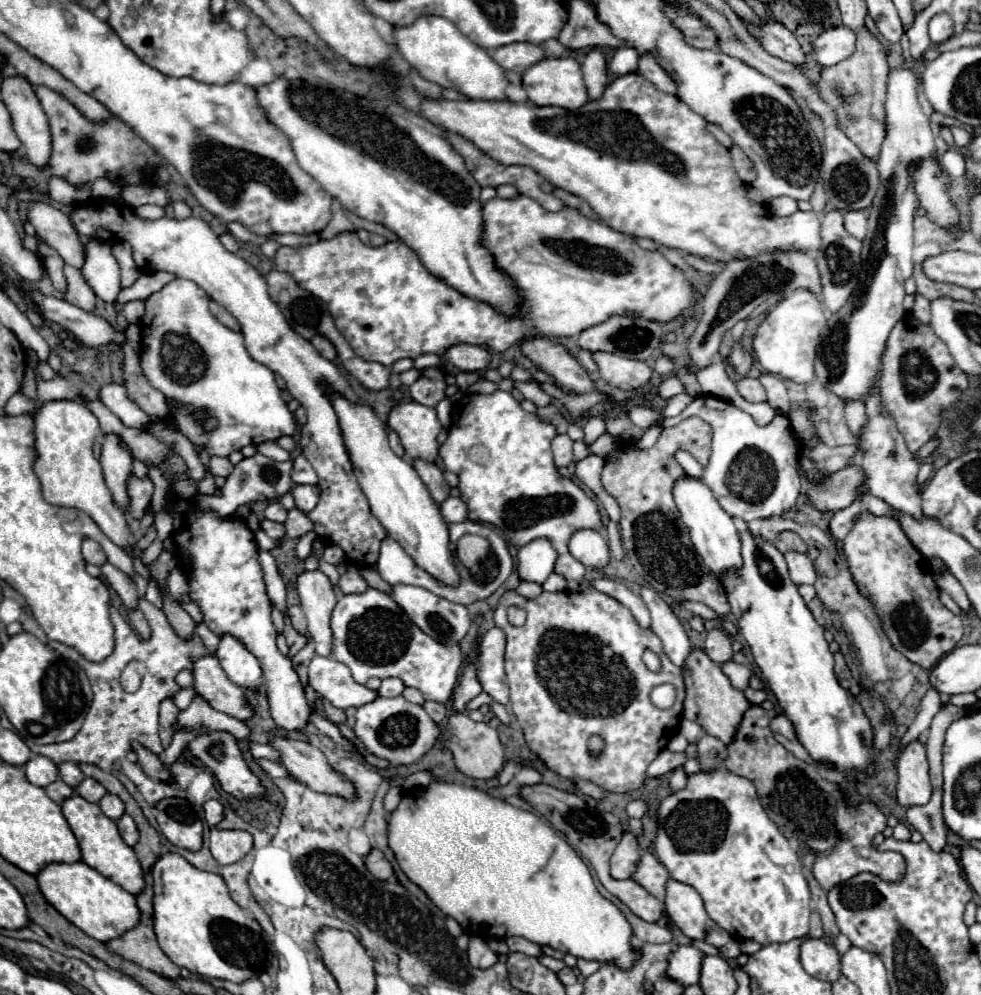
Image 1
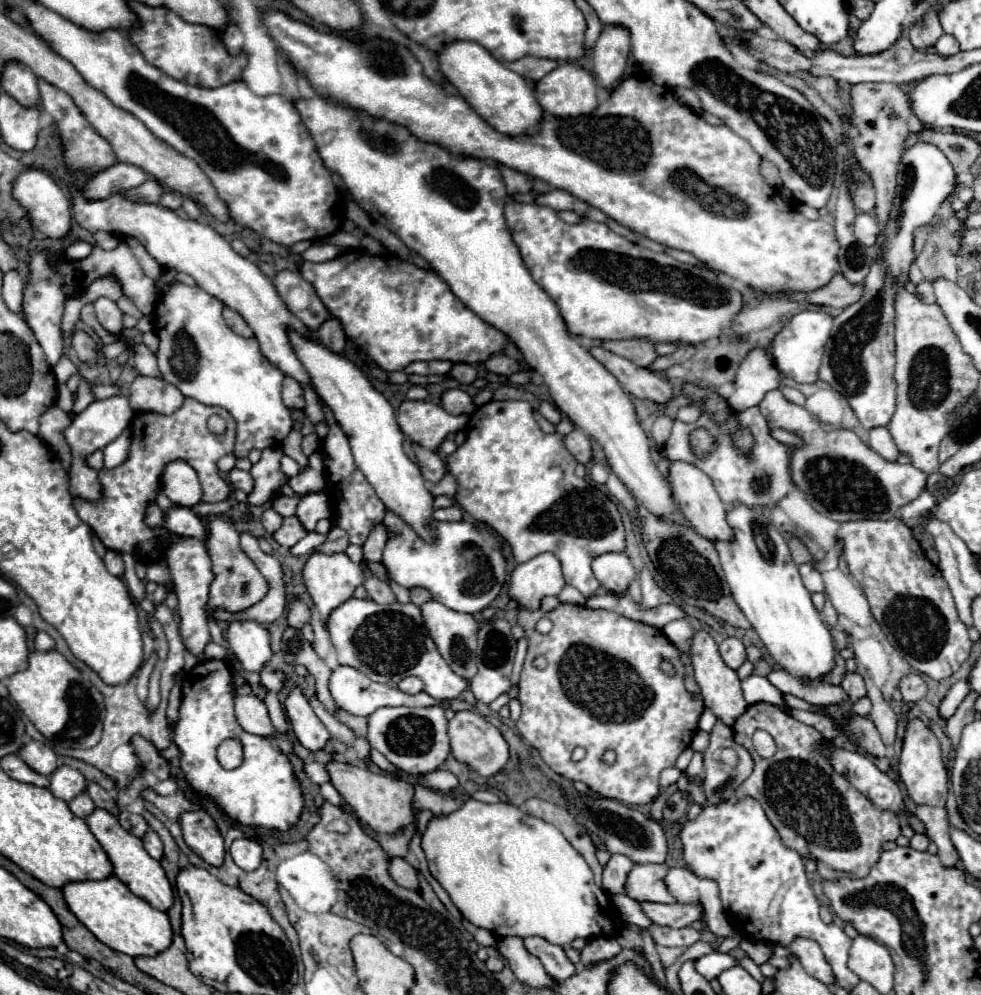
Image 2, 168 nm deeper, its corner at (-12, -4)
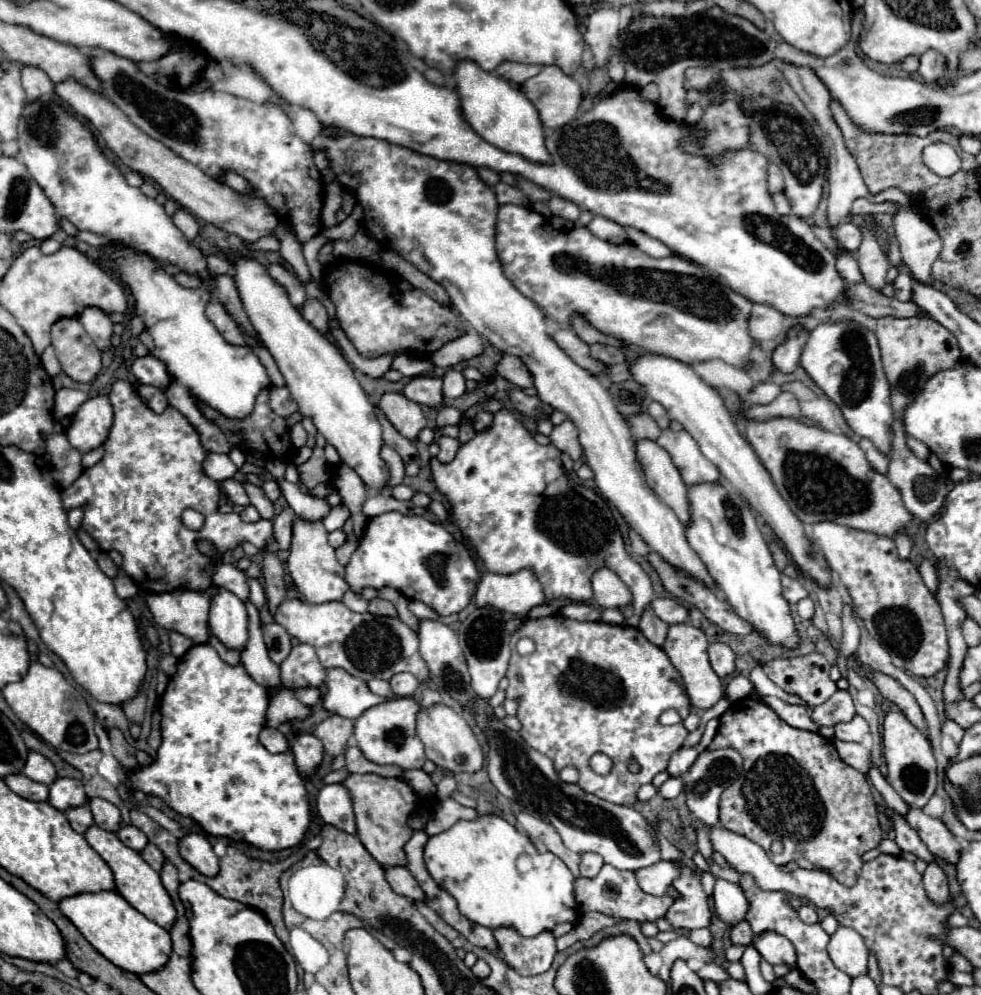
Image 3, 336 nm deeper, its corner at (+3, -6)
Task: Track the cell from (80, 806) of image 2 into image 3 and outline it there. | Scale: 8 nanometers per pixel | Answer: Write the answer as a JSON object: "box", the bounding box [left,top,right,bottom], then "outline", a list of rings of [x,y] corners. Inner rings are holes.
{"box":[65,806,93,834],"outline":[[[77,806],[77,808],[69,808],[65,810],[65,816],[71,824],[71,828],[79,834],[83,834],[91,824],[93,824],[93,816],[91,816],[91,810],[89,806]]]}

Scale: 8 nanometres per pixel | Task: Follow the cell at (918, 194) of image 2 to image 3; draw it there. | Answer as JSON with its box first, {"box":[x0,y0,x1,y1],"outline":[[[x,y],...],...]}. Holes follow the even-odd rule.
{"box":[801,320,893,454],"outline":[[[841,320],[841,322],[825,322],[811,330],[809,342],[801,356],[801,368],[809,374],[809,378],[841,408],[845,422],[851,426],[851,430],[857,436],[869,438],[881,452],[889,454],[889,442],[893,438],[891,422],[893,422],[893,410],[889,400],[889,382],[885,378],[883,366],[881,366],[881,352],[875,338],[875,332],[867,326],[857,326],[855,320]]]}

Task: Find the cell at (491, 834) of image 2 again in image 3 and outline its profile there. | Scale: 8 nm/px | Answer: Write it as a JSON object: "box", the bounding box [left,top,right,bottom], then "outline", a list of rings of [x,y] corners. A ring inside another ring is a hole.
{"box":[425,814,579,936],"outline":[[[483,814],[483,816],[477,816],[475,820],[459,820],[455,826],[451,826],[449,830],[441,832],[441,834],[435,834],[435,836],[429,836],[427,844],[425,844],[425,864],[427,864],[427,872],[431,874],[431,878],[439,884],[439,888],[443,888],[445,892],[449,892],[455,900],[457,900],[457,908],[459,912],[469,918],[471,922],[479,924],[479,926],[485,926],[485,928],[513,928],[517,930],[519,936],[539,936],[541,932],[547,932],[547,930],[553,930],[557,924],[565,924],[565,922],[571,922],[575,924],[577,918],[579,918],[579,902],[575,900],[575,888],[573,888],[573,882],[575,882],[575,876],[571,874],[571,870],[565,866],[565,862],[561,858],[557,858],[553,852],[539,852],[537,844],[525,836],[523,832],[519,832],[513,824],[509,824],[505,818],[497,816],[497,814]]]}

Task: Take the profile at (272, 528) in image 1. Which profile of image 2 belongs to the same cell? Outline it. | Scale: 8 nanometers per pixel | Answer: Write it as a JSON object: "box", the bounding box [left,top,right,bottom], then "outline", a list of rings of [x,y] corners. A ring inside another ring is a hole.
{"box":[262,508,282,534],"outline":[[[272,508],[264,510],[264,514],[262,514],[262,526],[266,528],[268,534],[276,532],[280,528],[280,524],[282,524],[282,516],[278,512],[274,512]]]}

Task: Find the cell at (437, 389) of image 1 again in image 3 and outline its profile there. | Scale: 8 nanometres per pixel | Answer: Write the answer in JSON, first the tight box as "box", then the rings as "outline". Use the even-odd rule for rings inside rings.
{"box":[437,406,461,426],"outline":[[[443,406],[437,414],[437,426],[447,426],[447,424],[459,424],[461,420],[461,412],[453,406]]]}

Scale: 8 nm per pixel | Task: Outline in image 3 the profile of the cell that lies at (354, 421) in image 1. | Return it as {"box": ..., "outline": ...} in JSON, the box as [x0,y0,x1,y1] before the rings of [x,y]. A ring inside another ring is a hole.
{"box":[235,258,389,490],"outline":[[[249,258],[235,262],[235,282],[241,294],[241,302],[253,328],[257,330],[263,346],[275,358],[287,388],[299,406],[299,412],[313,420],[317,432],[339,452],[341,462],[353,468],[369,490],[385,490],[389,484],[389,468],[381,458],[383,436],[381,424],[375,414],[375,406],[369,402],[365,390],[353,376],[353,368],[343,358],[339,348],[317,334],[309,322],[301,318],[301,312],[285,298],[285,290],[277,286],[267,270]]]}

